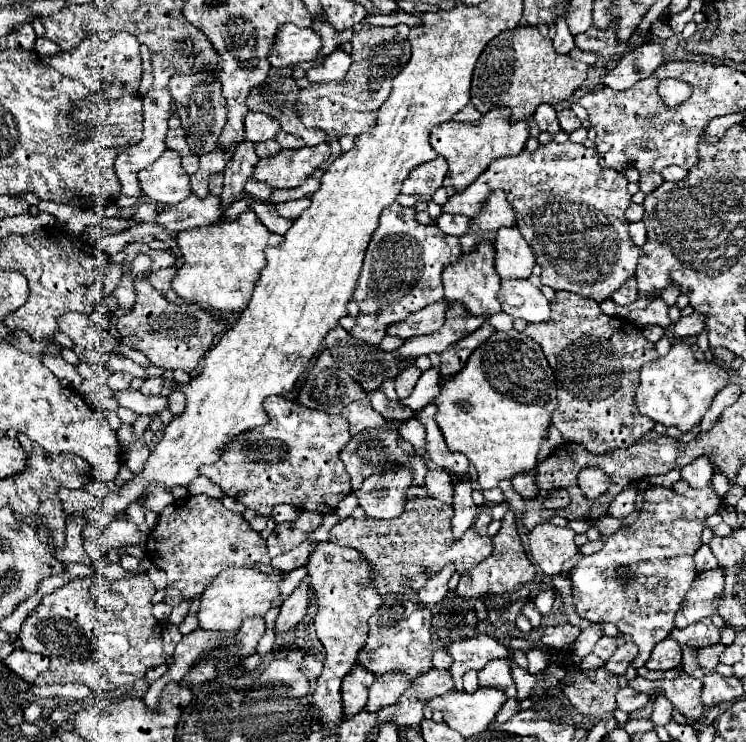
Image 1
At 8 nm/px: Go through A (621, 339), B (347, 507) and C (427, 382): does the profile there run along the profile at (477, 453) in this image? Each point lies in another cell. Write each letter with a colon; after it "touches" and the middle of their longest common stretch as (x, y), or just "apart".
A: touches (551, 370)
B: apart
C: touches (439, 389)

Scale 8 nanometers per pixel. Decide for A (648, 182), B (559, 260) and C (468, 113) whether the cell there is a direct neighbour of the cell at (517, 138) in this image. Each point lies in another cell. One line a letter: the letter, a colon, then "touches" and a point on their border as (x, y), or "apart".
A: apart
B: touches (485, 171)
C: touches (467, 121)

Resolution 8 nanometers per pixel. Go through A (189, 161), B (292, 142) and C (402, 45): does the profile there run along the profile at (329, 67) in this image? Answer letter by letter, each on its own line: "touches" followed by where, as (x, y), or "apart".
A: apart
B: apart
C: touches (338, 80)

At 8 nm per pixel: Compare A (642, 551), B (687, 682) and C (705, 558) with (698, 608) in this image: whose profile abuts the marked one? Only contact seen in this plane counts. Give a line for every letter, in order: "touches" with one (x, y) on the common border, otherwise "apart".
A: touches (682, 600)
B: apart
C: touches (708, 571)

